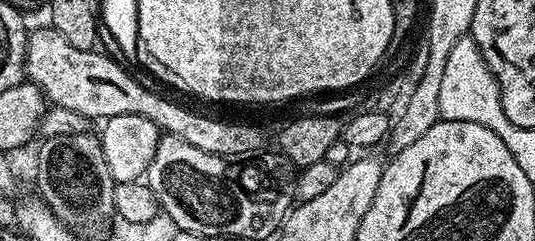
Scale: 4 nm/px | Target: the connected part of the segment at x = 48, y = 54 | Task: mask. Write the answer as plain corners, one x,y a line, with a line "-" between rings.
44,26
30,33
27,37
27,53
23,59
25,76
30,83
36,84
44,94
44,97
54,107
65,110
77,110
77,114
88,118
106,118
117,114
141,114
141,118
149,118
160,130
160,133
181,138
181,142
189,142
189,146
197,146
197,150
206,150
209,154
235,158
234,156
247,156
250,152
257,154
264,151
263,132
255,124
230,124
227,120
214,120
211,116
202,116
199,112
194,112
191,108
186,108
183,104
178,104
175,100
166,100
159,92
154,92
151,88
146,88
139,80
134,80
121,65
115,60
110,60
107,56
102,56
99,50
86,52
77,50
77,46
72,46
66,38
61,38
61,34
55,28

